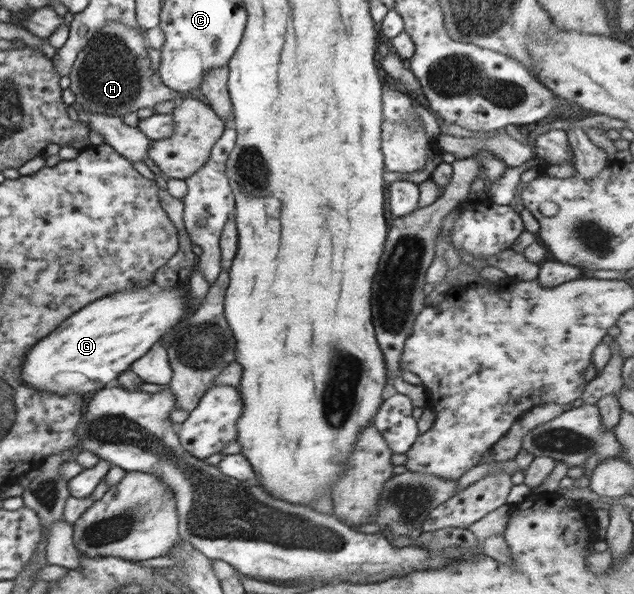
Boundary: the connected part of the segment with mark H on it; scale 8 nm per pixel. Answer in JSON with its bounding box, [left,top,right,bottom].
[70,20,189,117]

